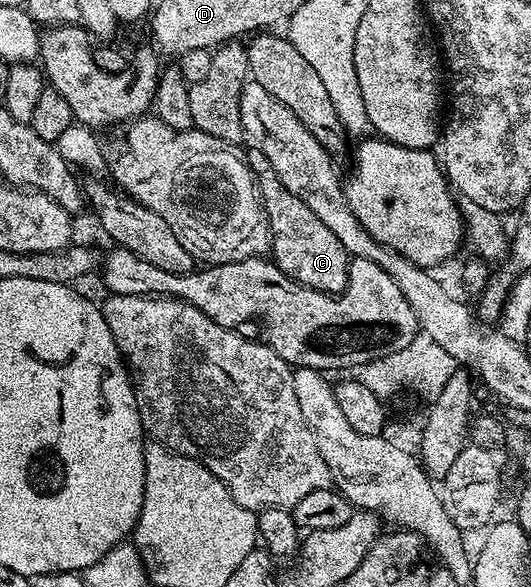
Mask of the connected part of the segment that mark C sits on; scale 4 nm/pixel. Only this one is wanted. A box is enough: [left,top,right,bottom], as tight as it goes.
[246,147,350,293]

